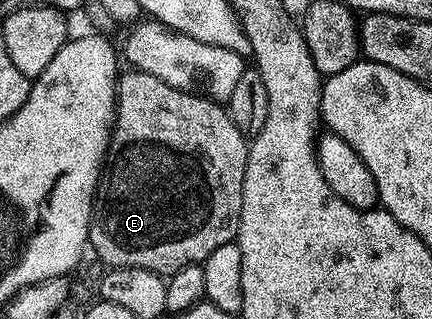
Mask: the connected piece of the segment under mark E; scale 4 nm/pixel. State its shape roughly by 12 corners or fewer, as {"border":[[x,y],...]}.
{"border":[[125,70],[89,223],[168,278],[237,239],[249,144]]}

